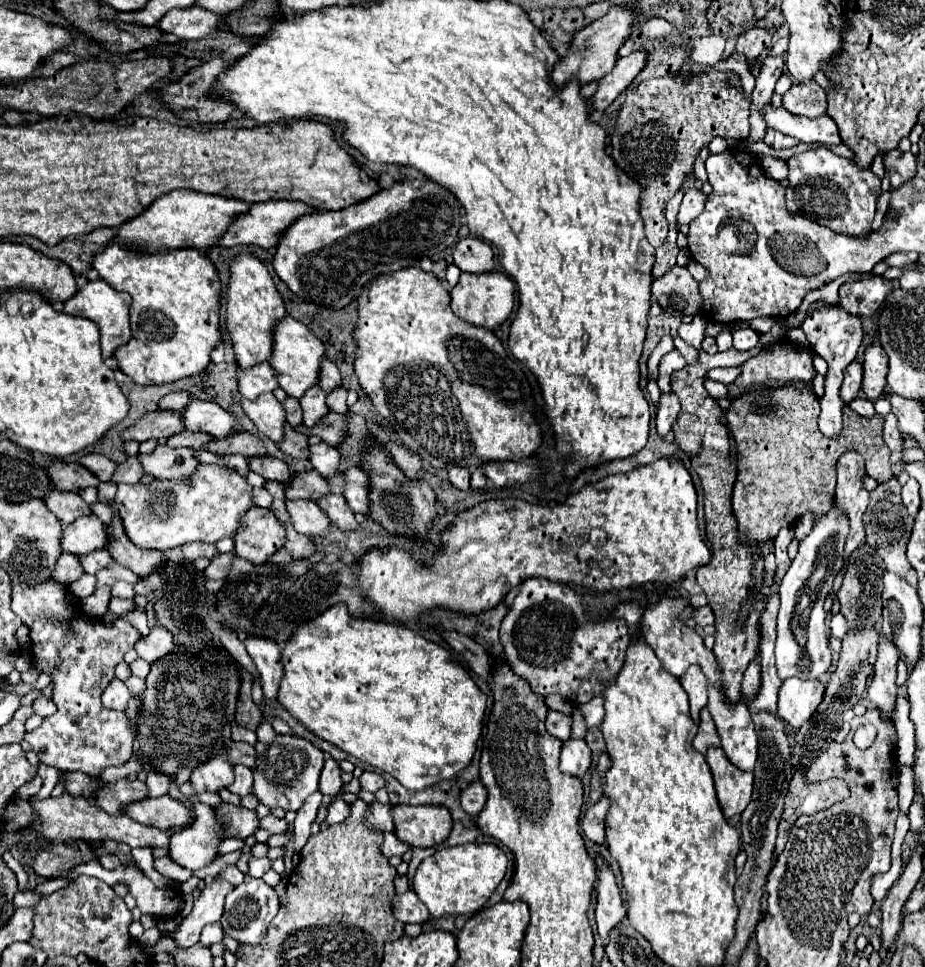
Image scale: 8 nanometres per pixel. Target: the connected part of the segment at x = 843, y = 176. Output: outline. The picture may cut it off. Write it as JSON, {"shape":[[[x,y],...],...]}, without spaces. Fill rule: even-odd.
{"shape":[[[820,147],[788,159],[788,179],[786,205],[792,213],[800,213],[836,233],[849,236],[863,237],[872,230],[880,179],[870,169],[858,171],[850,159],[838,157],[830,149]]]}

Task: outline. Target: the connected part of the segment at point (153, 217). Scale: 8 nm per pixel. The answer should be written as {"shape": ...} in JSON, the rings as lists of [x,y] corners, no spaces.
{"shape":[[[180,189],[164,197],[158,197],[158,201],[154,201],[154,205],[150,205],[144,213],[124,223],[116,235],[116,241],[144,251],[168,251],[180,247],[208,249],[214,247],[222,237],[222,231],[226,231],[228,225],[232,225],[232,221],[238,219],[238,215],[248,213],[248,209],[250,203],[234,201],[234,197],[218,197]]]}

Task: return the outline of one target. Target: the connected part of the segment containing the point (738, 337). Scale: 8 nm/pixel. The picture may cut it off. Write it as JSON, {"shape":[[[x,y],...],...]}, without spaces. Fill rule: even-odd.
{"shape":[[[738,329],[734,333],[734,349],[748,351],[758,345],[758,339],[760,339],[760,335],[754,329]]]}

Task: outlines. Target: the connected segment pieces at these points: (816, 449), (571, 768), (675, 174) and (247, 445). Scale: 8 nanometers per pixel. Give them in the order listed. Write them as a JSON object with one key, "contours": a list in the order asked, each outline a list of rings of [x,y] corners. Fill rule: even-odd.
{"contours":[[[[760,385],[744,389],[738,397],[732,399],[732,405],[726,411],[726,421],[730,433],[736,441],[736,459],[738,459],[738,475],[732,493],[732,511],[738,521],[738,537],[740,541],[756,541],[764,543],[766,539],[774,539],[782,527],[792,527],[806,513],[820,517],[834,501],[834,481],[836,481],[836,461],[842,453],[854,449],[864,457],[866,475],[874,477],[878,483],[894,477],[890,455],[892,451],[886,447],[882,439],[884,417],[860,417],[850,407],[844,407],[844,427],[838,437],[824,437],[818,429],[818,413],[820,401],[818,395],[808,385]]],[[[566,739],[562,743],[562,753],[560,753],[562,773],[582,777],[588,771],[590,761],[592,761],[592,753],[584,739]]],[[[688,59],[682,73],[676,77],[648,79],[634,89],[628,89],[626,101],[616,117],[616,129],[610,135],[610,157],[642,187],[640,215],[652,247],[660,247],[666,241],[666,203],[692,177],[694,159],[700,149],[708,145],[712,137],[734,137],[744,141],[750,135],[750,125],[746,125],[750,99],[740,87],[740,77],[732,71],[712,71],[684,81],[690,63],[692,61]],[[730,77],[736,77],[734,87],[726,85],[726,79]]],[[[230,433],[230,437],[224,439],[212,439],[204,445],[204,449],[208,449],[214,455],[232,455],[232,453],[240,453],[244,457],[256,457],[256,455],[266,455],[264,443],[250,435],[250,433]]]]}

